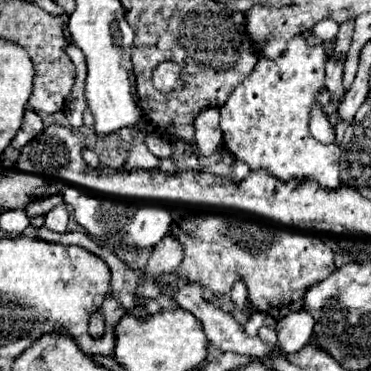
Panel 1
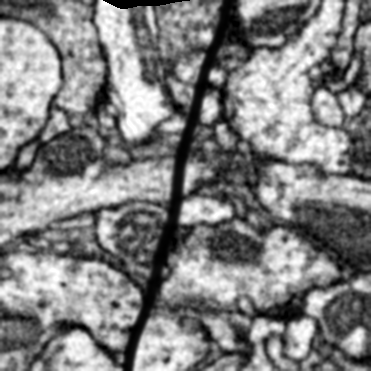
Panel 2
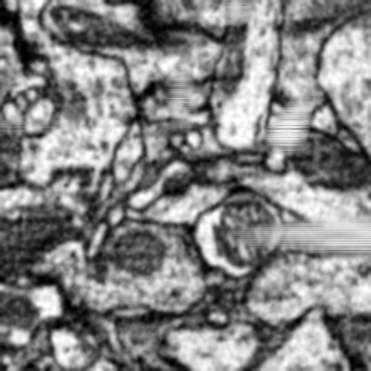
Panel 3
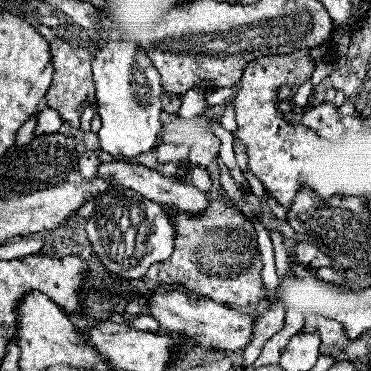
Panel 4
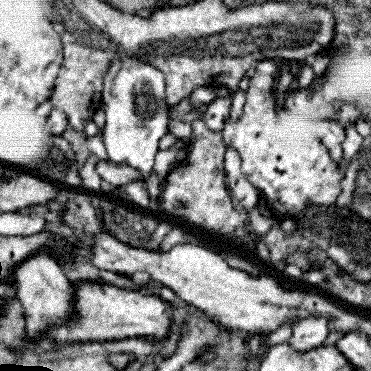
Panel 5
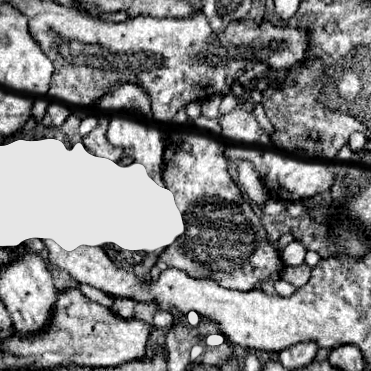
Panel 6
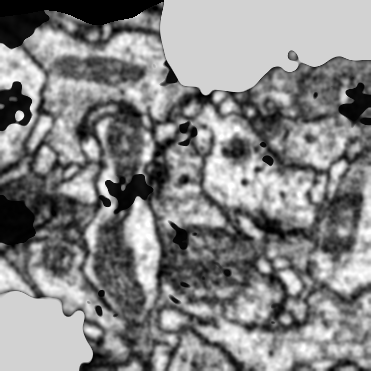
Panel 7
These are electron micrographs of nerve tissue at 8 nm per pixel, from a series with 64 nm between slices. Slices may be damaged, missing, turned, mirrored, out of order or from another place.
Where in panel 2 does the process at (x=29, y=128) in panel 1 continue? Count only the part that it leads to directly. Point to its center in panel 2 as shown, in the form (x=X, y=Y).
(x=58, y=124)

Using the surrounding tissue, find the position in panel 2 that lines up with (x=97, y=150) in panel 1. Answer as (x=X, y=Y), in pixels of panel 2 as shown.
(x=127, y=145)

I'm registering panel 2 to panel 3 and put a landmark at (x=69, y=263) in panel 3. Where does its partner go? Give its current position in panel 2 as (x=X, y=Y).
(x=292, y=260)

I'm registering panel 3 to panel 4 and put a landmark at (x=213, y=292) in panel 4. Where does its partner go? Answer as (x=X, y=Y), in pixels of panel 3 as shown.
(x=157, y=292)

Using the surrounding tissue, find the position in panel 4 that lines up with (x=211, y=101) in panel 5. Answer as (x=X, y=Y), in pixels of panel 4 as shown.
(x=204, y=102)

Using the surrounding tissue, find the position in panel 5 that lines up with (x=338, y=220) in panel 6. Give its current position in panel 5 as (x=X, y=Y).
(x=337, y=237)

